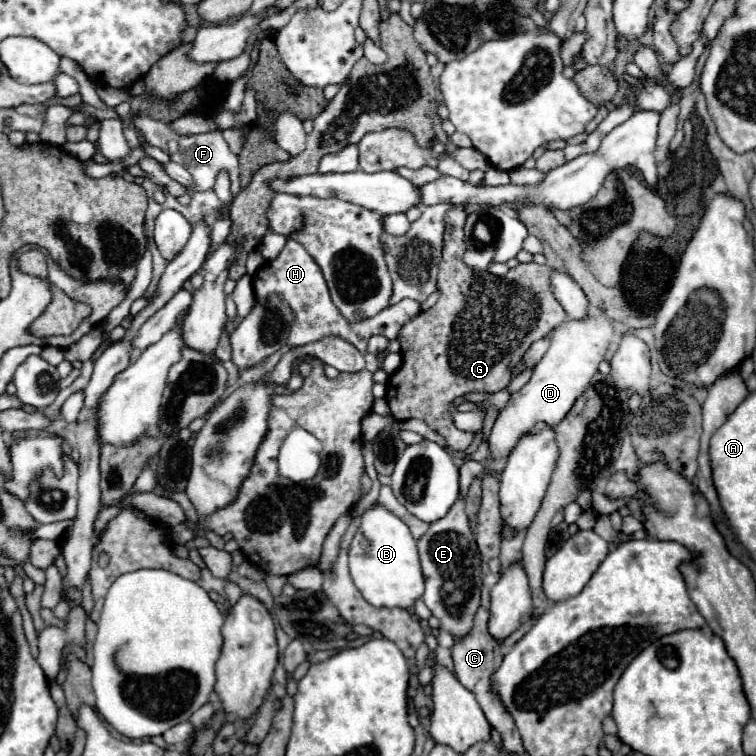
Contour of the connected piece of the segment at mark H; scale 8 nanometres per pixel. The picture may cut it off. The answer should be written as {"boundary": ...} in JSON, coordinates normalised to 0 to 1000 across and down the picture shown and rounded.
{"boundary":[[[381,315],[378,325],[373,328],[373,333],[362,344],[352,347],[336,362],[333,376],[336,376],[339,397],[352,397],[360,386],[365,386],[365,389],[376,392],[376,397],[392,413],[392,423],[389,423],[384,444],[381,444],[381,455],[384,458],[402,458],[402,455],[410,455],[415,450],[423,450],[426,444],[447,442],[455,450],[460,450],[463,455],[468,455],[476,466],[484,466],[484,452],[487,452],[489,444],[505,442],[513,450],[521,450],[526,444],[529,434],[556,413],[556,402],[553,399],[548,399],[548,397],[532,397],[532,399],[526,399],[521,405],[513,405],[508,413],[497,415],[495,421],[476,423],[476,426],[468,426],[468,429],[460,426],[460,423],[455,423],[455,418],[450,418],[447,407],[437,397],[434,378],[431,378],[431,370],[426,365],[423,352],[405,333],[405,328],[397,320],[386,317],[386,315]]]}

